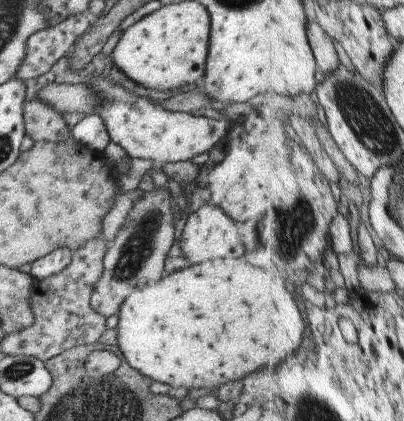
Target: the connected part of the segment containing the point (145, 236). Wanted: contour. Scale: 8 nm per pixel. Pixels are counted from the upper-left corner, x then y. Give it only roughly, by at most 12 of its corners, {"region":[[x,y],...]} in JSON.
{"region":[[166,190],[144,192],[104,254],[90,306],[108,318],[164,276]]}

